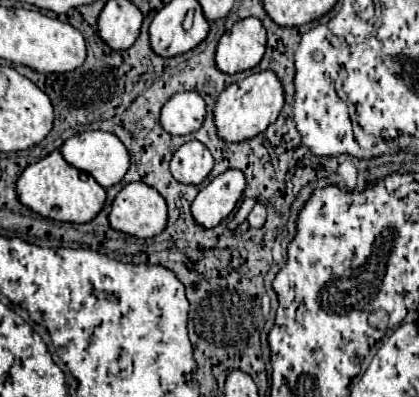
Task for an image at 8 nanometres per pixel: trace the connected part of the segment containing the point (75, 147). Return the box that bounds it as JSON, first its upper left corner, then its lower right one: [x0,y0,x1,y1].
[61,131,131,187]

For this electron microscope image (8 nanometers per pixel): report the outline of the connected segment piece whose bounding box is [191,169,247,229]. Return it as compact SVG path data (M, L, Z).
M227 169L217 175L207 187L199 191L195 203L191 205L191 213L195 221L203 227L215 227L221 219L225 219L237 205L247 187L247 179L239 169Z

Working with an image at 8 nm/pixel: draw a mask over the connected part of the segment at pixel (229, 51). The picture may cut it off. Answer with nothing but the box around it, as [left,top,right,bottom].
[215,17,267,75]

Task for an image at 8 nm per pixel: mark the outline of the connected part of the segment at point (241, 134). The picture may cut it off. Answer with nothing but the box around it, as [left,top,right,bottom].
[215,71,285,141]

